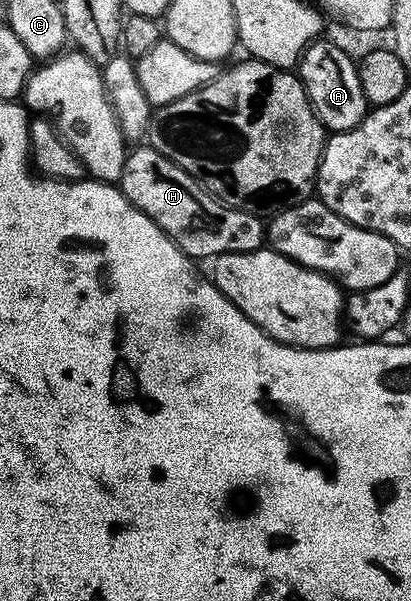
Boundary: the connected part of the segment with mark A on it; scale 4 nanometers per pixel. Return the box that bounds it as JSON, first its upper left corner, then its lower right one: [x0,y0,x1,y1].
[298,38,370,132]

